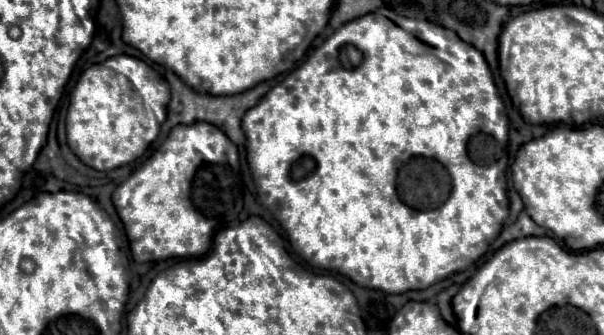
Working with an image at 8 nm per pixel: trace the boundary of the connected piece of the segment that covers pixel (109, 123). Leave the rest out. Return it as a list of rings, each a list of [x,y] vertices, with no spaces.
[[[127,55],[111,57],[79,77],[67,111],[67,143],[85,165],[97,171],[127,165],[141,157],[157,138],[169,99],[169,83],[145,61]]]

